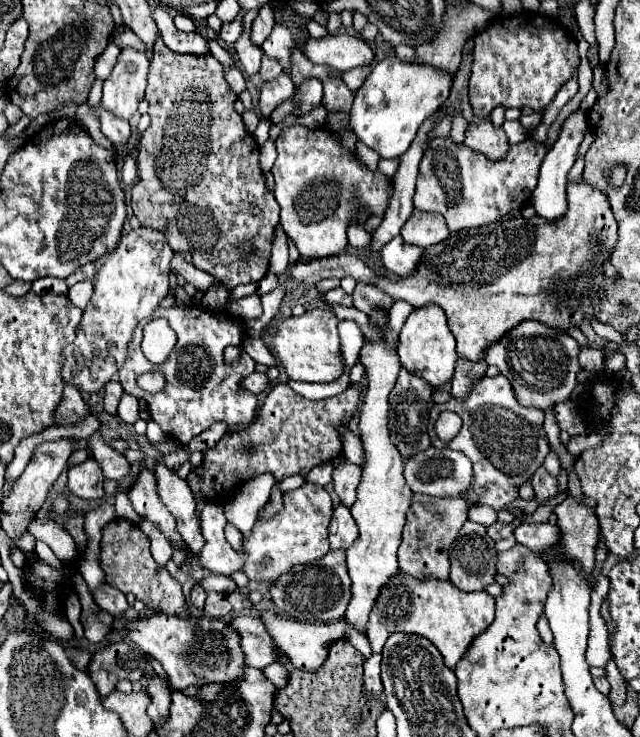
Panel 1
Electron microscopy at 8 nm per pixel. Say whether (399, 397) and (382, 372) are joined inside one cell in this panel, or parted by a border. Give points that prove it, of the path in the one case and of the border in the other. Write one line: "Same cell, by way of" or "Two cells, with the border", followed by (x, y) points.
Two cells, with the border (402, 368), (393, 390), (389, 393), (390, 411), (388, 412), (388, 428), (392, 442), (400, 451), (401, 457), (405, 462)

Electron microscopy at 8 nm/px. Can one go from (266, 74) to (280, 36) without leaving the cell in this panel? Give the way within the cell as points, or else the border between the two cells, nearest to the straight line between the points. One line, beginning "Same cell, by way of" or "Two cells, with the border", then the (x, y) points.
Two cells, with the border (262, 54), (269, 56), (271, 59), (277, 60), (281, 64), (282, 72)

